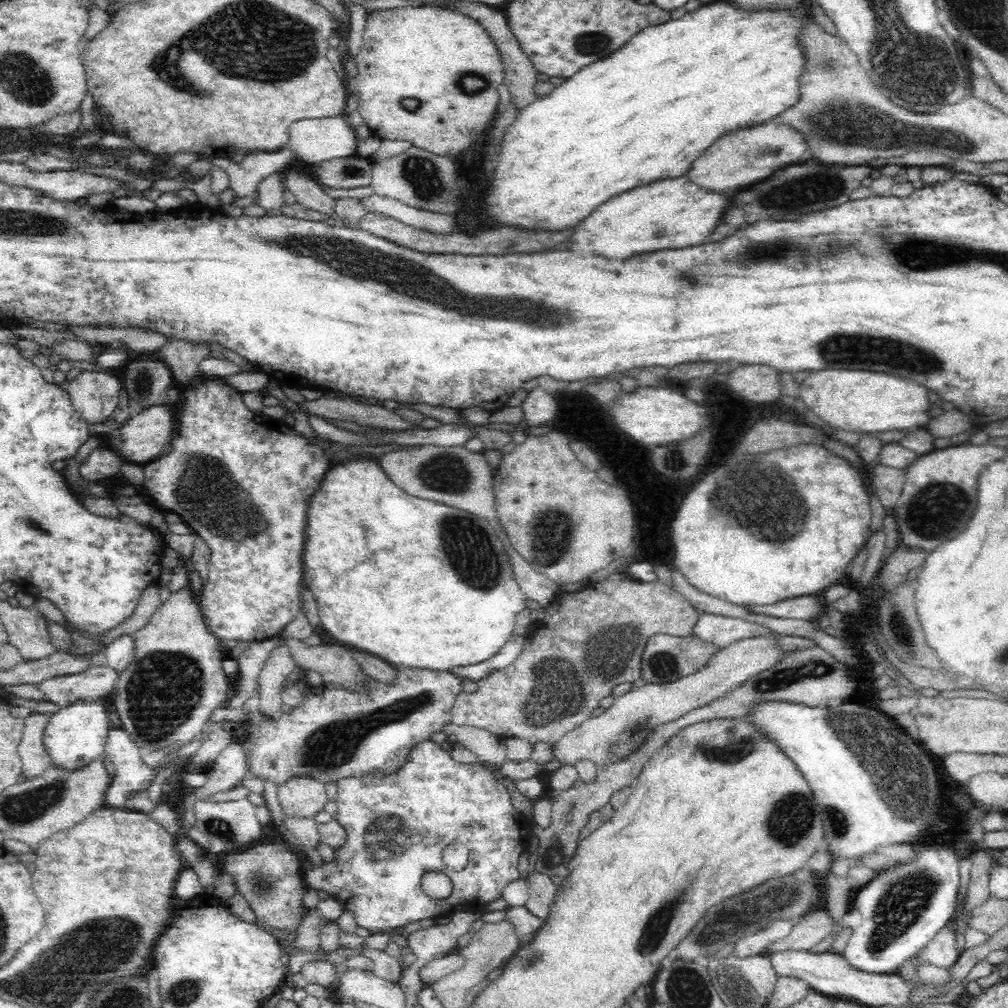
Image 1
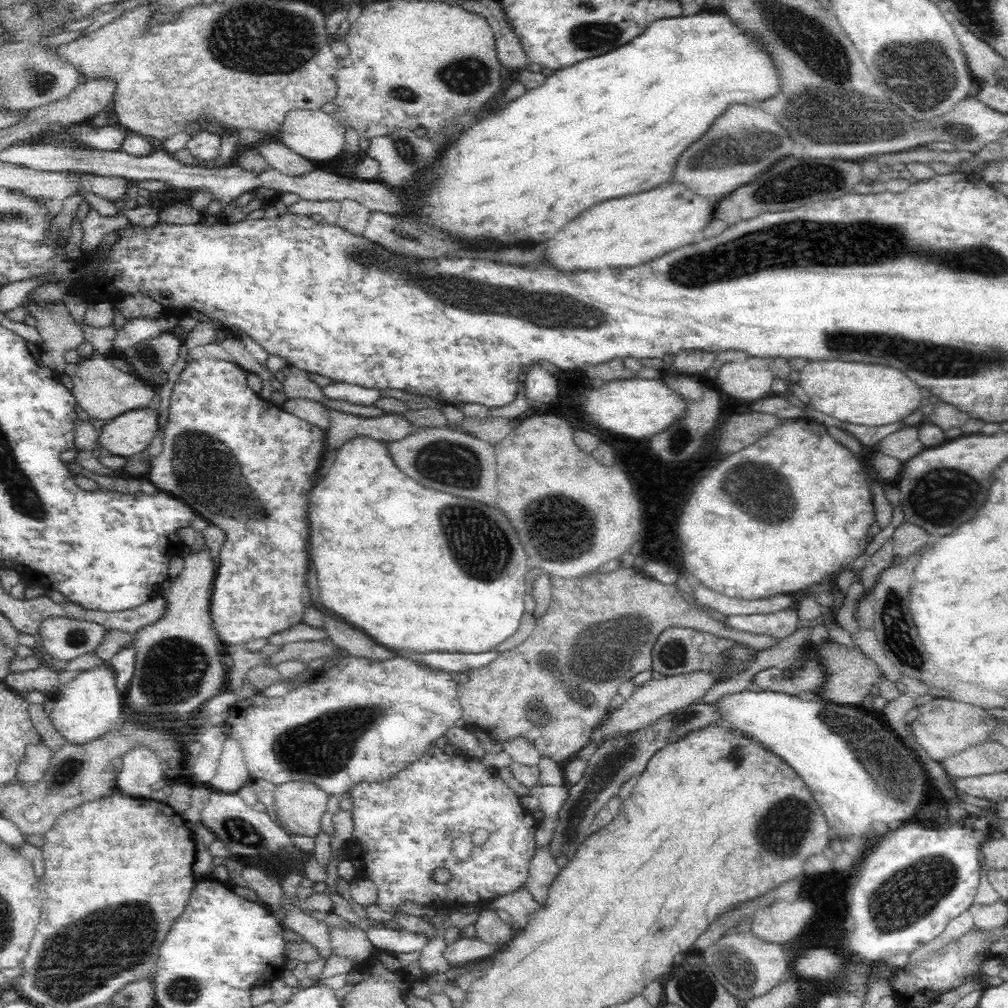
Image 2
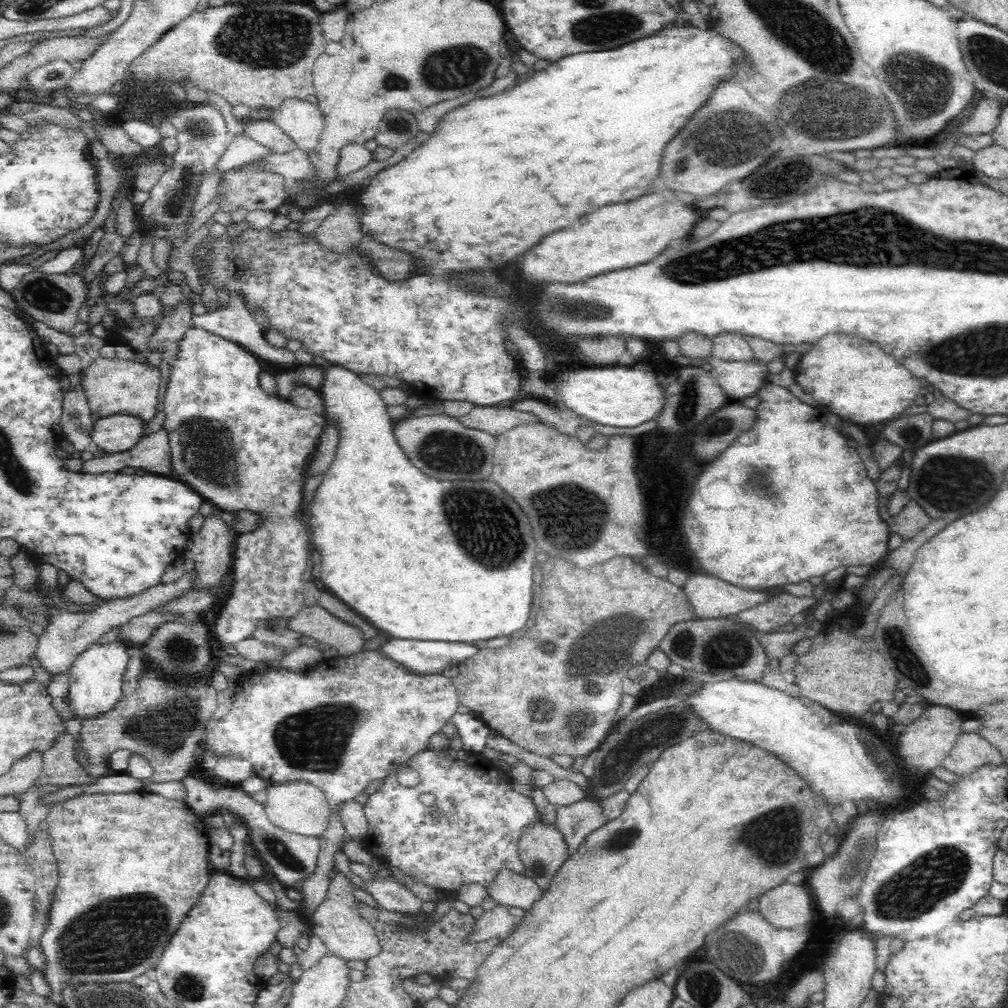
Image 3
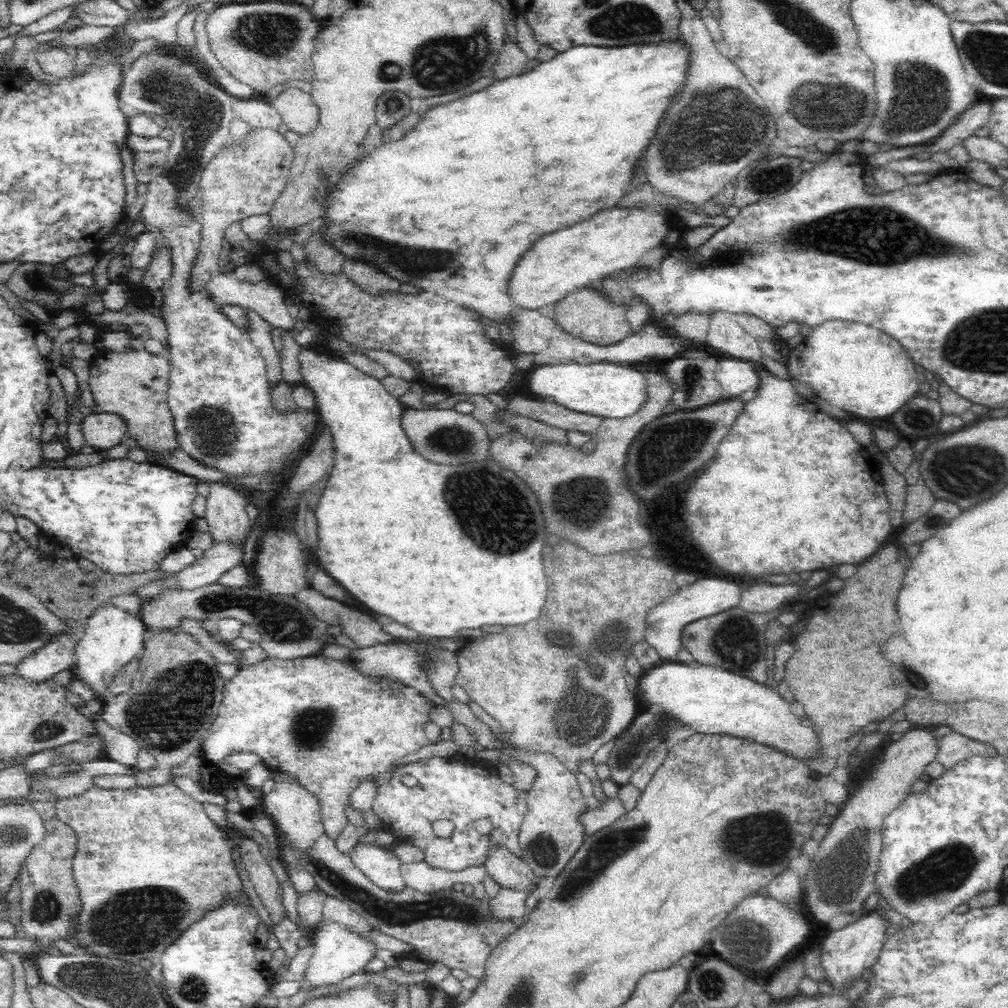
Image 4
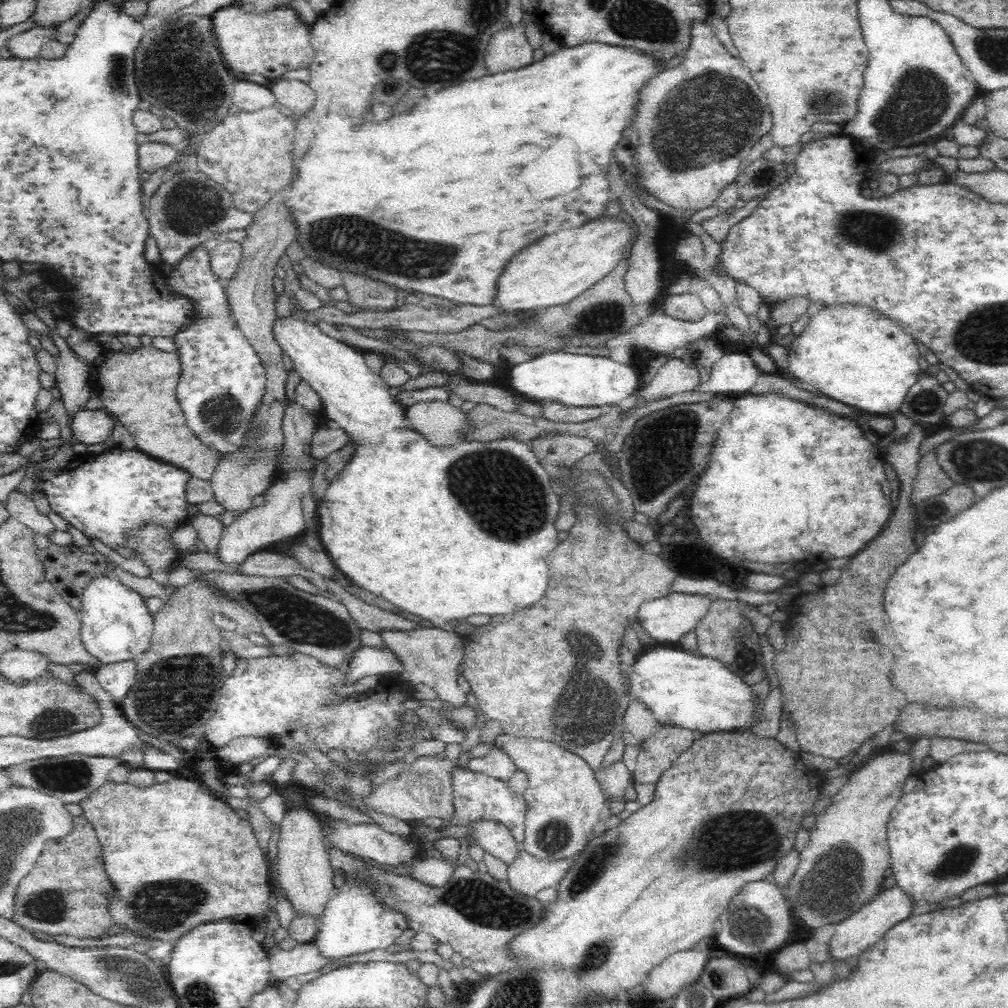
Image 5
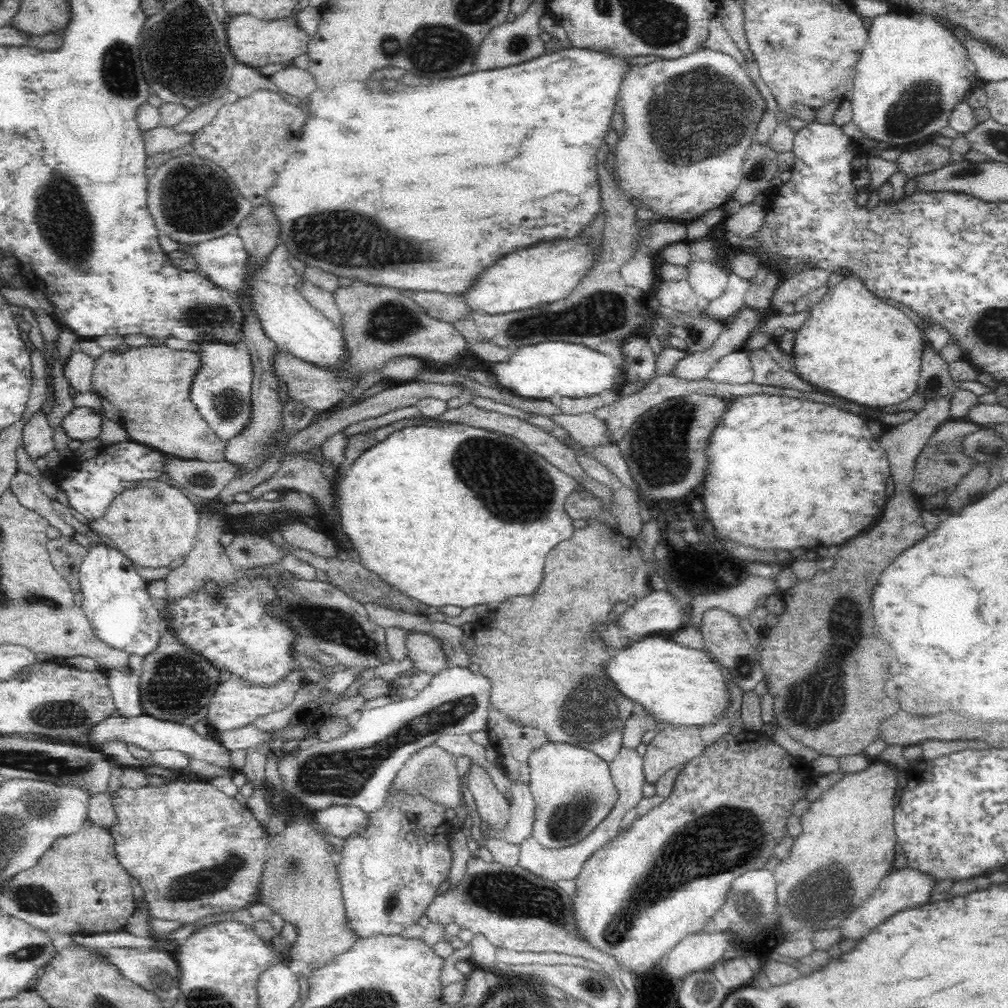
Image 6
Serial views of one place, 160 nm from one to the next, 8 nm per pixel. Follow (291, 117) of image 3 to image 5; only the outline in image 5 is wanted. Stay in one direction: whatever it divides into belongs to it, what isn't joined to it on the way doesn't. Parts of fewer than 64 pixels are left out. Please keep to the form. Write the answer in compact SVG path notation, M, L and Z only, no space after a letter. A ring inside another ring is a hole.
M280 77L270 81L268 86L274 91L277 102L292 110L297 118L314 102L314 90L309 83Z

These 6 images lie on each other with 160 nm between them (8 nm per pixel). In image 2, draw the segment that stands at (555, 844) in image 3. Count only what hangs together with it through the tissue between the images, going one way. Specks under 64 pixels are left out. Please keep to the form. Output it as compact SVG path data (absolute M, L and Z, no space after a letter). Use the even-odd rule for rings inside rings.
M548 845L537 846L534 854L529 858L529 877L525 887L540 905L546 902L549 886L559 872L560 865L556 862L552 849Z

